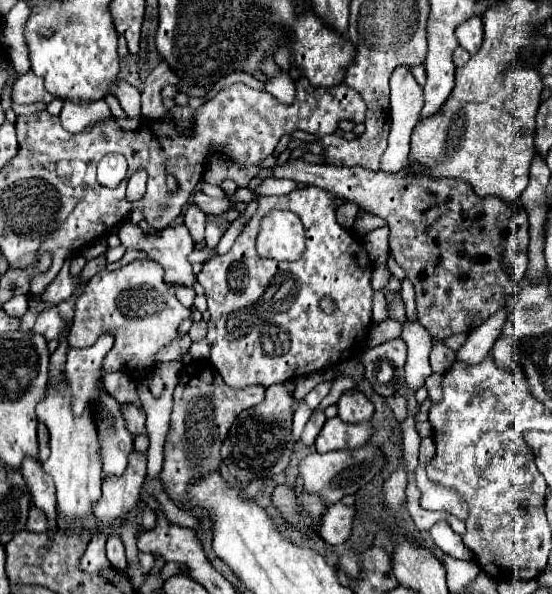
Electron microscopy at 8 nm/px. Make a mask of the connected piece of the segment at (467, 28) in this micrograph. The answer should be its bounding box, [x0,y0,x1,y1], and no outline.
[456,16,482,54]

